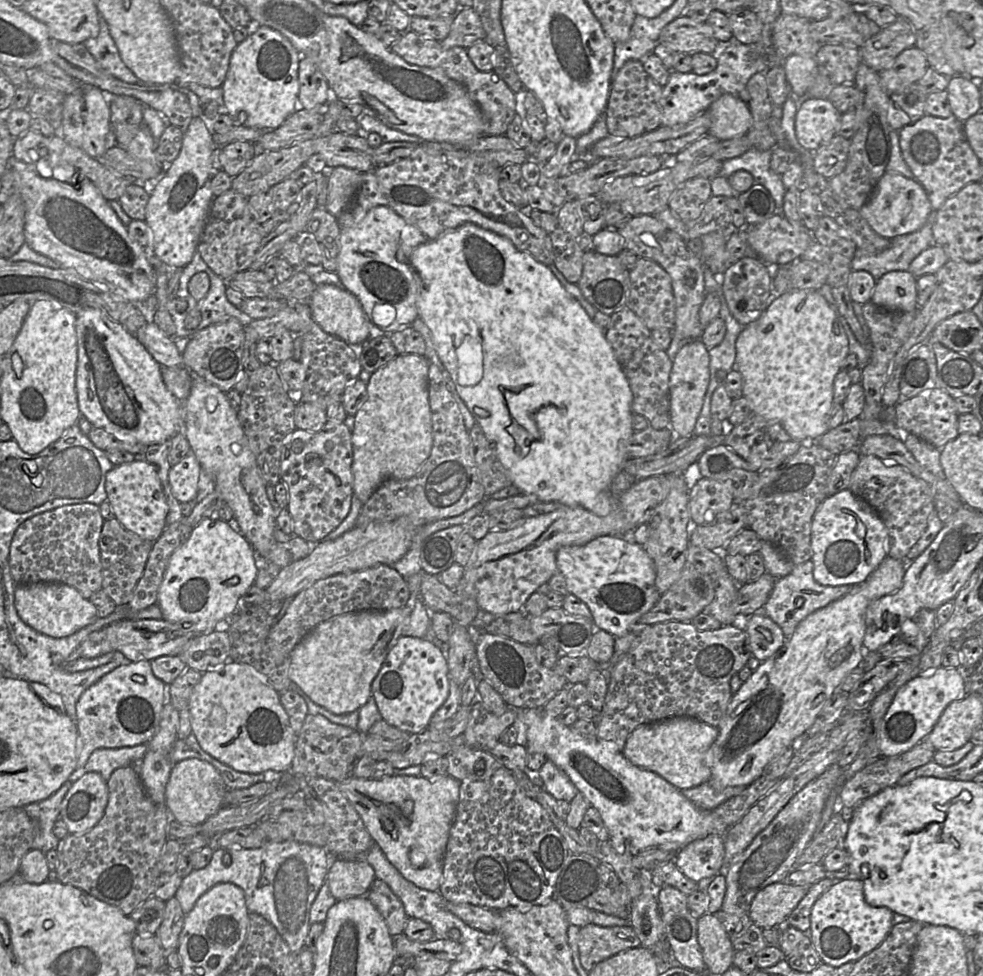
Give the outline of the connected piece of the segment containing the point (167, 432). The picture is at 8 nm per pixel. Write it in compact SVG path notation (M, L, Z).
M86 308L76 314L78 361L76 392L81 416L94 427L102 428L121 439L135 439L145 446L163 443L183 432L182 403L167 389L161 365L152 357L135 335L112 320L99 308Z

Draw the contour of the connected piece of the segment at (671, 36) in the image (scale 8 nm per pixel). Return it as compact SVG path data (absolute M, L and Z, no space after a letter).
M681 16L666 25L660 33L658 43L671 46L679 53L712 54L718 39L706 22L697 22L689 16Z

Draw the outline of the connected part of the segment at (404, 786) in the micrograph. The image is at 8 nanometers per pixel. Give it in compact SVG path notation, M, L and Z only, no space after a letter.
M352 774L338 787L361 816L374 842L401 875L421 889L438 892L460 784L450 775L436 778L392 775L377 780L359 779Z

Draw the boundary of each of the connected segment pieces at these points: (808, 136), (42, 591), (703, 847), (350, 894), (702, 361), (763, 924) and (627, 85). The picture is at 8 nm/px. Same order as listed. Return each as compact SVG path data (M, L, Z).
M806 97L801 100L795 120L798 142L815 151L839 132L841 114L829 99Z
M63 583L16 585L15 608L22 621L39 633L53 638L67 637L92 624L98 608L72 586Z
M711 834L684 846L673 861L687 878L700 885L724 873L724 856L724 836Z
M338 859L326 882L337 901L366 896L375 880L373 867L365 860Z
M699 340L686 341L672 360L669 378L669 414L670 428L675 436L694 435L694 427L709 384L708 349Z
M786 881L776 882L763 888L754 897L749 916L761 928L776 927L788 918L810 886L796 886Z
M638 60L627 61L618 71L611 84L606 108L606 123L609 135L635 138L655 131L662 125L663 88L644 70Z

